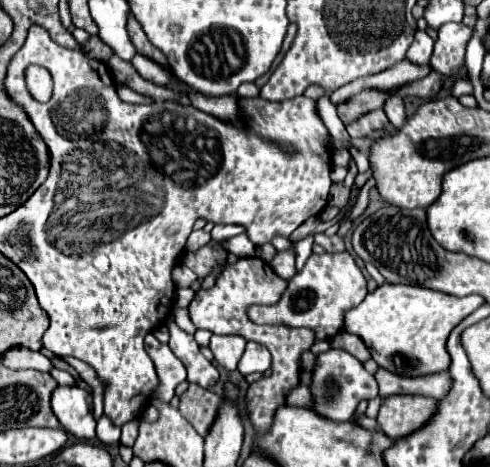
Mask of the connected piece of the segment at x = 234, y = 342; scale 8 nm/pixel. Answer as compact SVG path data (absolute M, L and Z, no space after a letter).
M212 336L210 338L210 350L220 366L224 366L228 372L238 368L238 360L244 354L246 340L242 336Z

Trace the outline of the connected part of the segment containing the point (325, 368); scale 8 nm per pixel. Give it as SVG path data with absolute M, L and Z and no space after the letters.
M332 348L318 356L318 364L314 370L312 394L316 400L314 410L318 414L328 414L328 418L334 418L334 420L350 420L354 416L360 400L370 400L370 398L378 396L378 382L364 368L364 364L358 358L354 358L350 352Z

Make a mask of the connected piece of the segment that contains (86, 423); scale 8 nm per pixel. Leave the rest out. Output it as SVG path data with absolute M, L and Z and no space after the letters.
M58 386L52 398L52 410L62 428L76 438L96 438L96 418L92 412L92 396L84 388Z

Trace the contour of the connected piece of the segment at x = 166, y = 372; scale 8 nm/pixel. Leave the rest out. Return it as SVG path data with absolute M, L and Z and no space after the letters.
M146 336L146 352L156 364L160 384L154 390L154 396L160 402L170 402L175 396L176 387L186 380L186 368L170 350L168 344L158 342L154 336Z

